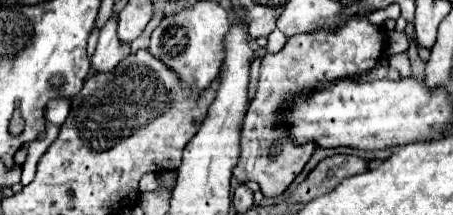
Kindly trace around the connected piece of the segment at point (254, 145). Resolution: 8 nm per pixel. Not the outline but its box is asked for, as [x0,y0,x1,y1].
[233,16,385,198]

